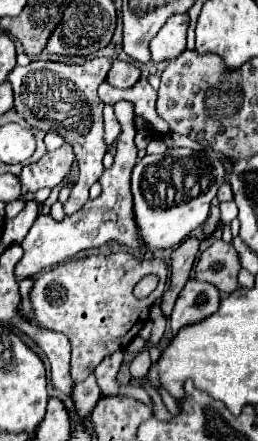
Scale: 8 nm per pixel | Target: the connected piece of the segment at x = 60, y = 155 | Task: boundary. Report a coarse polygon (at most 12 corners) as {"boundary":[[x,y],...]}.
{"boundary":[[72,146],[46,152],[24,166],[20,182],[30,192],[54,188],[74,162]]}

